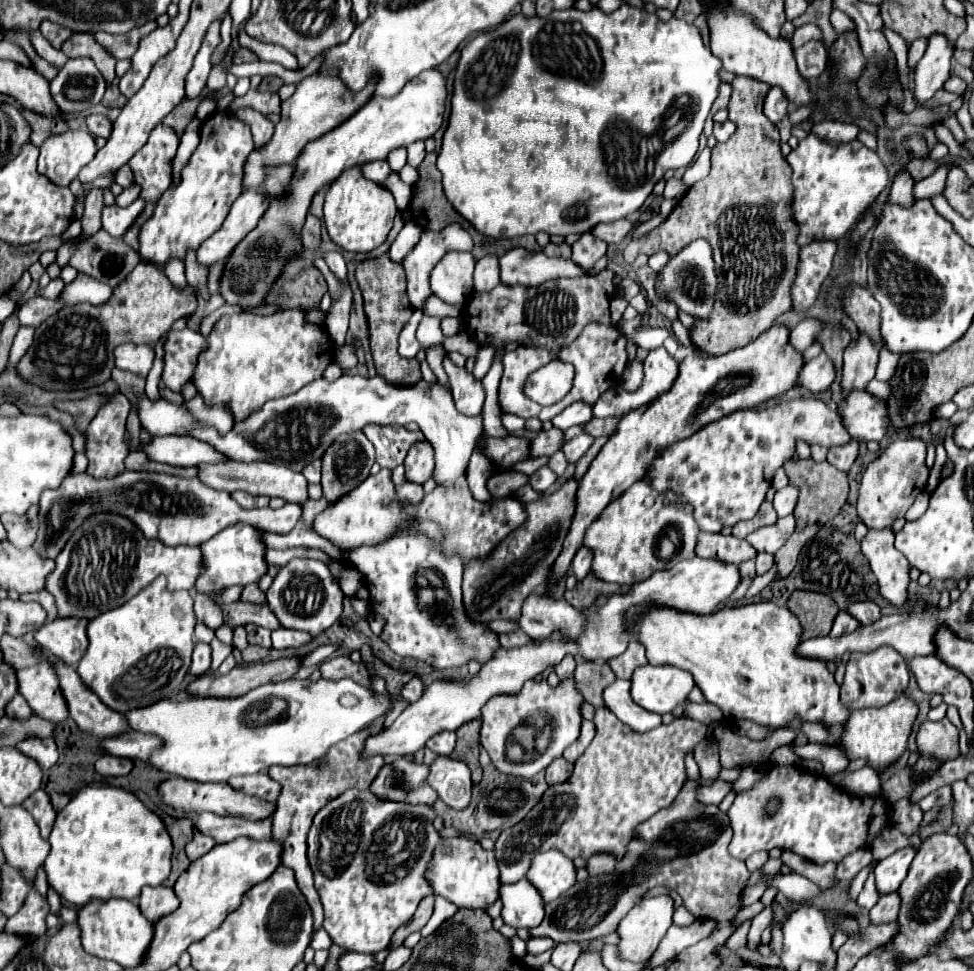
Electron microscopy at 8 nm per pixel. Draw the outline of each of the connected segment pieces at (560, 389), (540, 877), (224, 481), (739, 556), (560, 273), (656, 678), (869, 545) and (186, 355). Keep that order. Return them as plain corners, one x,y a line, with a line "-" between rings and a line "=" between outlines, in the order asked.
555,359
529,377
529,385
524,387
525,395
539,405
553,405
569,393
571,381
573,367
561,363
561,359
=
551,849
533,857
533,865
529,869
527,879
539,889
541,897
545,897
545,901
549,903
561,897
577,883
577,867
573,859
569,859
565,853
=
227,461
225,465
199,465
199,479
221,491
245,491
249,495
267,495
267,497
281,497
287,503
305,505
309,499
307,493
307,481
303,473
291,471
289,467
275,465
275,463
241,463
241,461
=
705,531
699,535
695,553
699,557
721,557
721,561
733,561
735,565
757,555
757,551
749,545
747,539
=
515,247
511,251
507,251
501,261
501,283
505,285
541,285
541,281
549,281
549,279
557,279
557,277
585,277
589,275
587,269
583,269
581,265
577,265
571,259
563,259
563,257
547,257
543,251
531,253
523,247
=
643,665
643,667
637,667
633,677
631,677
631,697
637,705
641,705
643,709
647,711
653,711
653,713
669,713
673,711
677,705
685,703
689,691
695,687
695,681
693,681
693,675
685,669
679,669
679,667
673,667
673,665
=
891,527
869,529
861,541
861,551
869,559
869,565
879,581
881,595
895,607
901,607
907,599
909,561
893,545
895,535
=
191,329
171,331
163,343
163,373
161,381
171,391
181,391
181,387
191,379
193,365
197,363
197,353
205,349
205,339
201,333

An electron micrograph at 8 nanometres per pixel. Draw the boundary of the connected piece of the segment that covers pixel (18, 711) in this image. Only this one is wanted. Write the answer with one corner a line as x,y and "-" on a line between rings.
17,695
17,697
13,697
13,701
9,703
9,709
5,709
7,711
7,715
9,717
13,717
13,719
27,719
27,717
31,717
33,715
33,709
29,707
29,703
25,701
25,697
21,697
21,695

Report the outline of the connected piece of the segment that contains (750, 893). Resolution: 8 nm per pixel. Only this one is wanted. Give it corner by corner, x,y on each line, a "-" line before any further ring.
767,882
747,887
744,890
743,895
740,899
740,904
742,905
742,907
749,906
759,901
764,892
768,889
768,887
769,883

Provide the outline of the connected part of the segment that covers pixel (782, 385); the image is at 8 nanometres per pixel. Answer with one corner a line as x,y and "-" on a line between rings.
773,325
749,345
719,357
685,357
679,363
679,375
671,389
651,403
623,415
617,433
601,447
599,455
591,461
589,471
579,481
573,523
555,561
555,573
551,573
547,579
547,587
557,585
567,575
575,553
583,545
587,525
591,525
613,499
621,497
633,483
647,477
647,469
657,457
661,457
661,453
665,453
667,447
691,437
703,425
717,421
737,409
755,407
785,393
797,383
797,373
801,367
803,355
789,345
789,329
783,325

